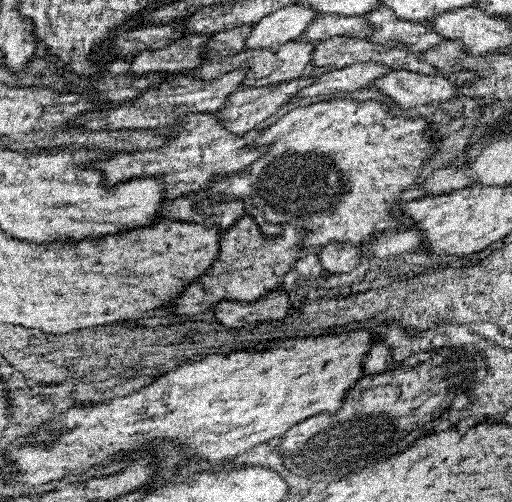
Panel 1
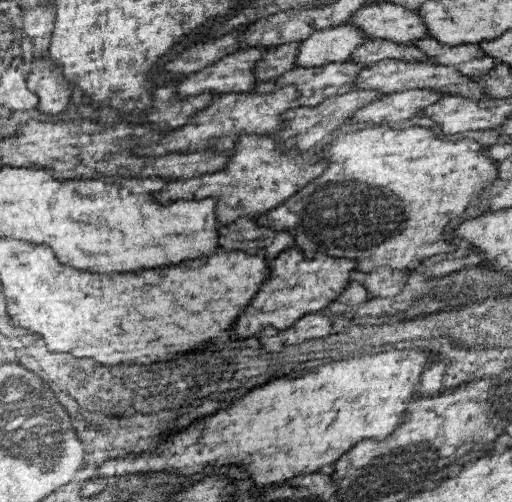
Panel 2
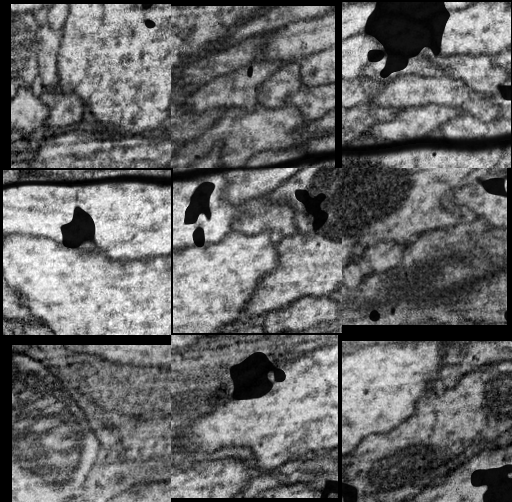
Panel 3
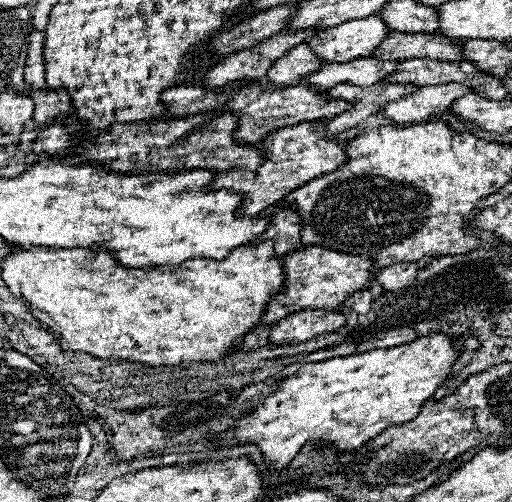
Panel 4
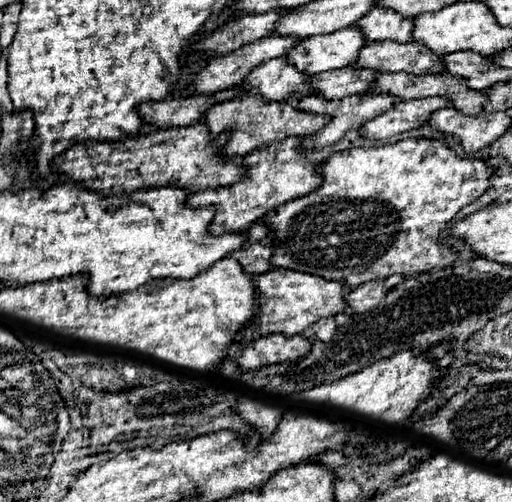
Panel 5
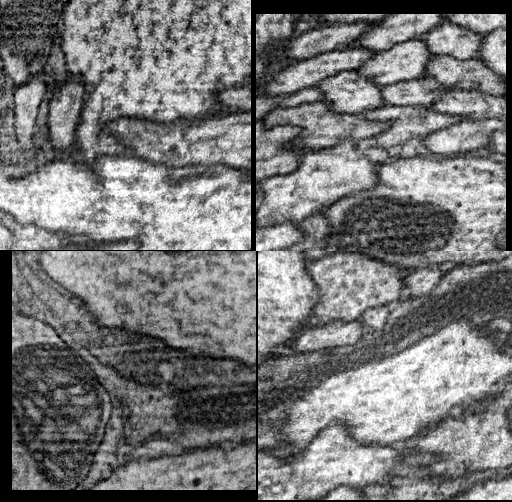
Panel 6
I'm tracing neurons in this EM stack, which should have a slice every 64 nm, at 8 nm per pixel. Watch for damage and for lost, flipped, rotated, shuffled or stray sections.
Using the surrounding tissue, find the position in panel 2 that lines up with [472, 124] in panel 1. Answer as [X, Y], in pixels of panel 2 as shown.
[511, 147]

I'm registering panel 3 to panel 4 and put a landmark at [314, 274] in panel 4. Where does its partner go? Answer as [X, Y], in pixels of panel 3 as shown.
[314, 259]

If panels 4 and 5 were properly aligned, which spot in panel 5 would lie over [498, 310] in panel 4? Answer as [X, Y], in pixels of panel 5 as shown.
[462, 330]

